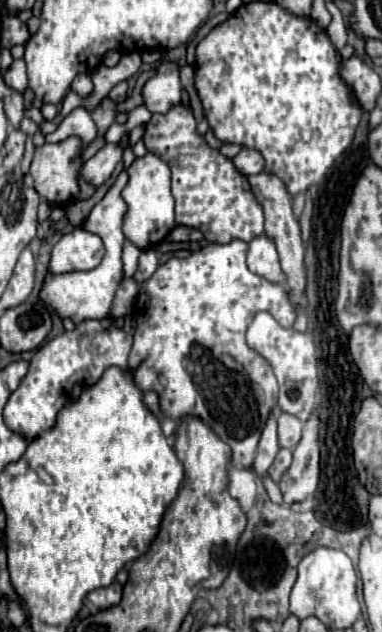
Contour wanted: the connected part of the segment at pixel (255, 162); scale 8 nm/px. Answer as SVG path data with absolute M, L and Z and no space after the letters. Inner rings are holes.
M243 148L237 156L235 156L235 166L237 170L241 170L241 174L251 176L251 174L259 174L265 168L265 158L261 156L261 152L253 150L253 148Z

